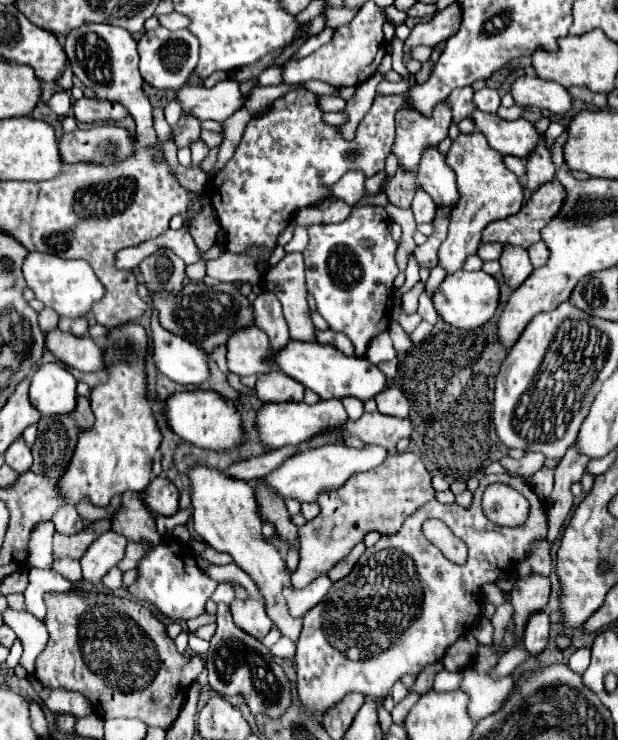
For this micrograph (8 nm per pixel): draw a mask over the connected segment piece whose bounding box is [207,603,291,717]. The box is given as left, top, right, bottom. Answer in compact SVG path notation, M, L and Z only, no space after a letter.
M219 603L217 609L217 631L207 651L207 671L209 685L215 693L219 695L241 693L247 699L247 705L253 715L265 713L269 717L277 717L291 703L291 685L283 669L275 663L271 651L259 639L253 639L233 623L227 603Z

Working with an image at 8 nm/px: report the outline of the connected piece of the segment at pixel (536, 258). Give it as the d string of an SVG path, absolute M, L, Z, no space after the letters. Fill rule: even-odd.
M541 241L535 243L535 245L529 249L529 257L531 257L533 267L541 267L541 265L547 261L547 247L545 247Z

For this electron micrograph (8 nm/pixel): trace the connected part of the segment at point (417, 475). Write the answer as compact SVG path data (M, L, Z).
M393 453L379 467L357 473L343 487L323 493L317 499L321 515L299 527L301 559L297 571L291 575L291 585L295 589L309 585L317 575L321 575L321 571L329 571L359 541L363 541L369 531L379 531L381 535L397 533L403 521L433 497L435 491L431 487L431 475L415 453Z

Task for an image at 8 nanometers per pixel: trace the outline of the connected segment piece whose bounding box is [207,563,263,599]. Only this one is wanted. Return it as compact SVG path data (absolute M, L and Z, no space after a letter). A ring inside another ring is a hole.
M229 563L229 565L211 565L209 569L207 569L207 575L211 577L211 579L215 579L215 581L235 581L235 583L239 583L242 585L248 592L249 596L253 599L263 599L263 595L259 593L259 589L257 589L256 584L250 578L250 576L239 567L239 565L235 565L235 563Z

